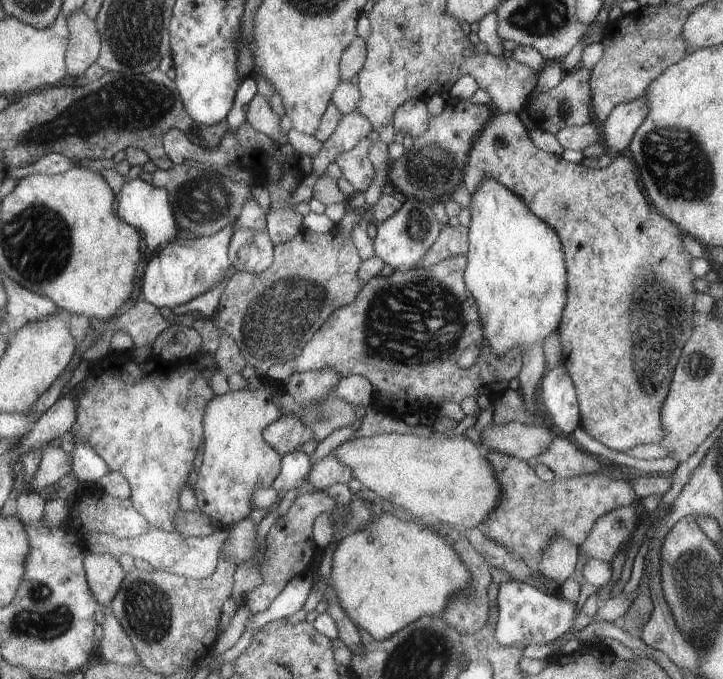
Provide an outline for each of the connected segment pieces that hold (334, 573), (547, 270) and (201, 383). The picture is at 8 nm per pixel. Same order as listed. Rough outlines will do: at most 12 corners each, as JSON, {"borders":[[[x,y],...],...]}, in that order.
{"borders":[[[381,510],[337,542],[341,610],[377,642],[469,580],[445,536]],[[511,190],[471,196],[463,282],[497,358],[557,332],[555,232]],[[213,356],[95,362],[73,440],[129,482],[151,530],[177,496],[217,394]]]}

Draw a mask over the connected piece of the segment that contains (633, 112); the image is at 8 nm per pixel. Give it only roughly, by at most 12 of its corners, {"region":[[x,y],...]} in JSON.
{"region":[[645,94],[601,126],[605,152],[627,150],[649,108]]}

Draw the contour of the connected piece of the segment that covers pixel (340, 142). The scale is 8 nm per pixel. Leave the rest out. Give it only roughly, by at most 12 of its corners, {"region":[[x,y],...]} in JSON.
{"region":[[357,112],[343,116],[311,160],[323,176],[339,154],[373,136],[371,122]]}

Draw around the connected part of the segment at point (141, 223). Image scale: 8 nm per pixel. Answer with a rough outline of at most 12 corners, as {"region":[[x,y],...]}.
{"region":[[123,184],[117,212],[149,250],[181,230],[165,188]]}

